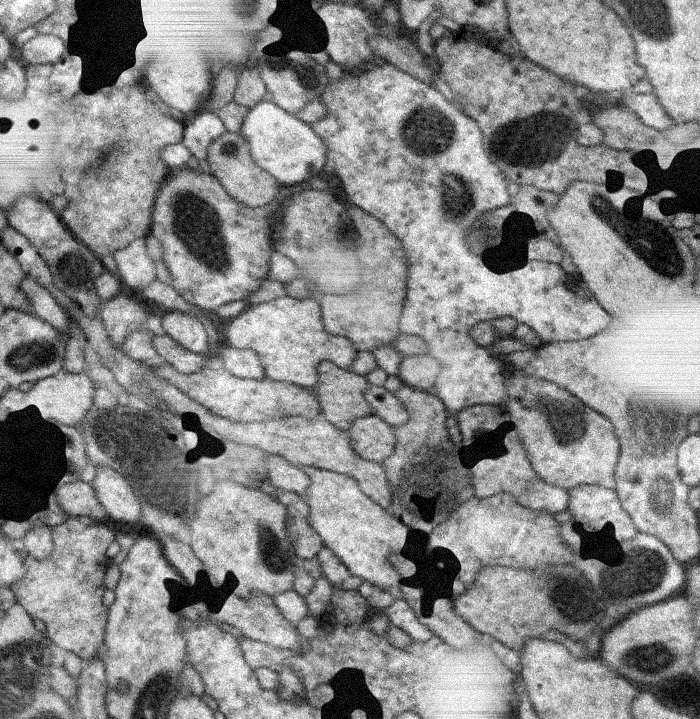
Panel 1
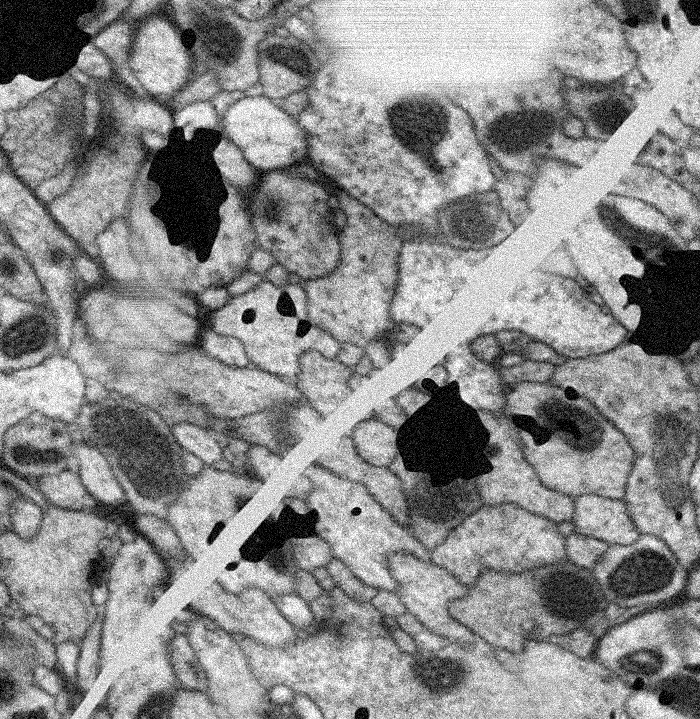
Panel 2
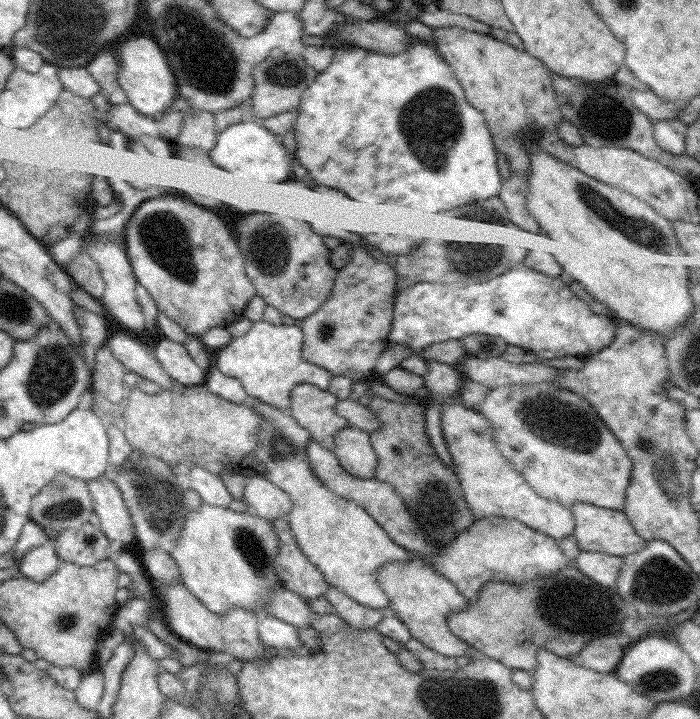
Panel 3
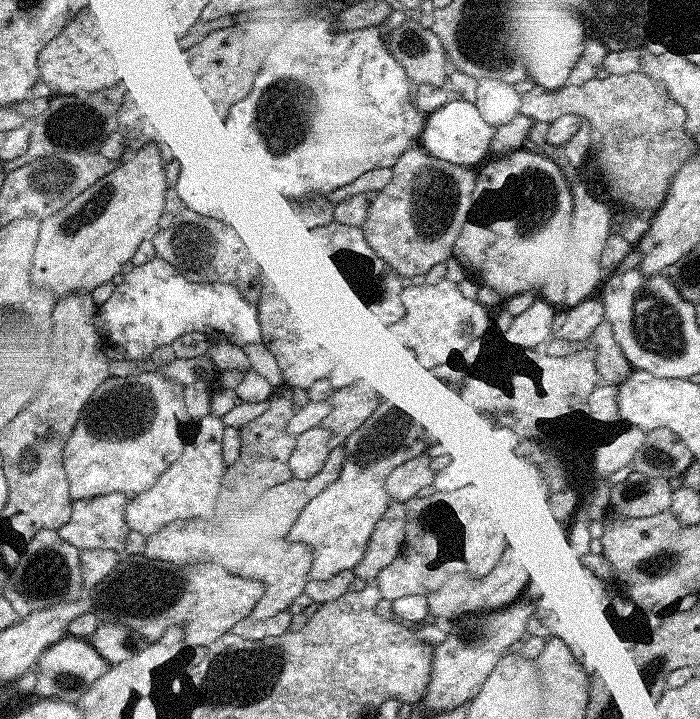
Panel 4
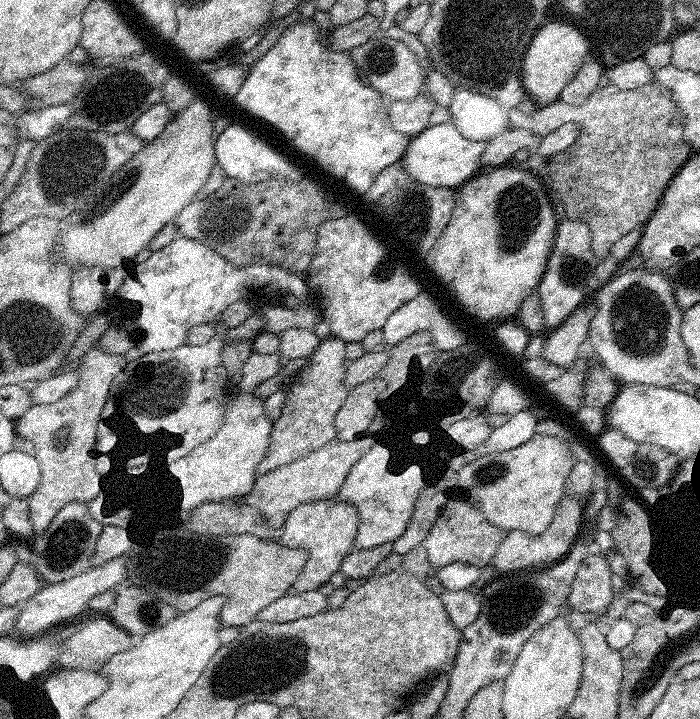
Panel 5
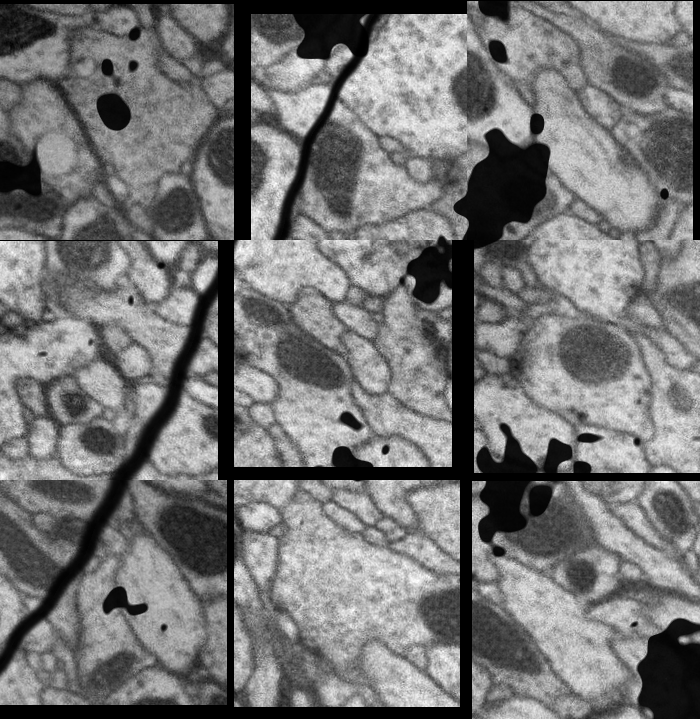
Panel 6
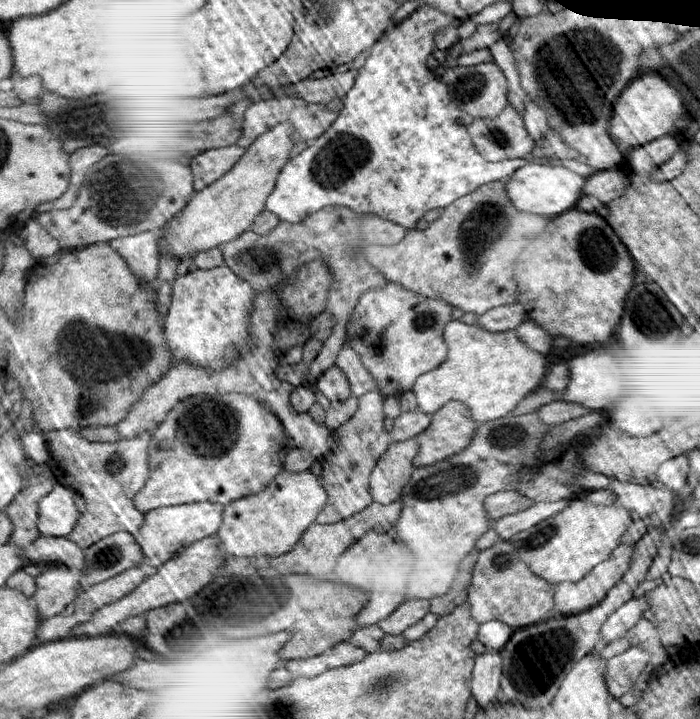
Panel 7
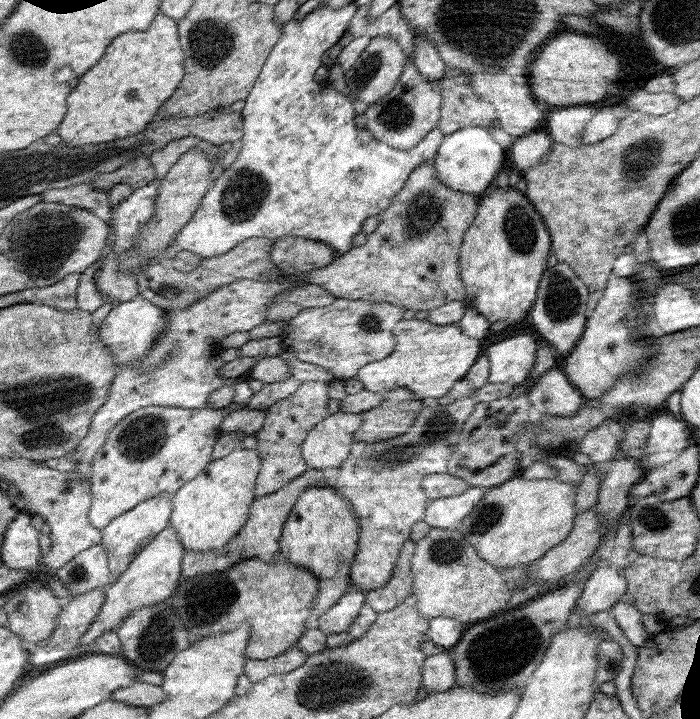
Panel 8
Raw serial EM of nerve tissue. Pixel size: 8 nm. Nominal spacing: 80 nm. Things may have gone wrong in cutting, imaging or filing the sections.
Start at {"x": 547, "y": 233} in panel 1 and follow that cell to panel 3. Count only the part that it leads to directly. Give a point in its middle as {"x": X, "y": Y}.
{"x": 513, "y": 192}

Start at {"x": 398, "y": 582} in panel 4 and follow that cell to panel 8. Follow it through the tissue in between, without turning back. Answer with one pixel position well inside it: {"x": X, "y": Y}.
{"x": 451, "y": 580}

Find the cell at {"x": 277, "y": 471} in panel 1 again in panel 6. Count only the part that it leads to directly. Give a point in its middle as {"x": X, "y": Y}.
{"x": 261, "y": 388}

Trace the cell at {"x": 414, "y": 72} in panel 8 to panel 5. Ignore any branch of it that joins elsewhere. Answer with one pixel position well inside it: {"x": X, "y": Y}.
{"x": 412, "y": 117}

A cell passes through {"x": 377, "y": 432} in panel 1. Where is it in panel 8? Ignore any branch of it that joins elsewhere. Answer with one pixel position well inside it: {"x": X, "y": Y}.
{"x": 328, "y": 445}

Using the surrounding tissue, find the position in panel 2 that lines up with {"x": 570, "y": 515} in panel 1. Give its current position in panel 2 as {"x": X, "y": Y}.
{"x": 579, "y": 524}

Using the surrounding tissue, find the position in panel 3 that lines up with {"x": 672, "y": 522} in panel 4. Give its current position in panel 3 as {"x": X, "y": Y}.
{"x": 46, "y": 571}

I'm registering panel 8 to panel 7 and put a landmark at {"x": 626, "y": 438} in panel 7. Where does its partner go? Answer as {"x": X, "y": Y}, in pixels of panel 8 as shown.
{"x": 541, "y": 414}

